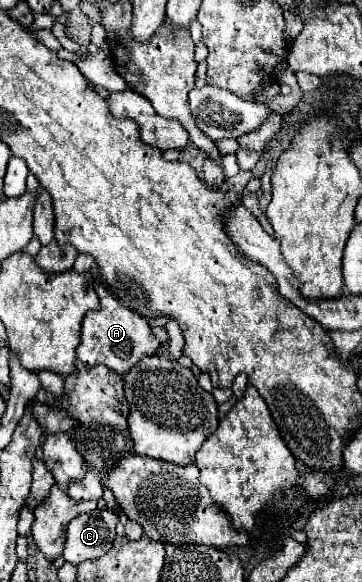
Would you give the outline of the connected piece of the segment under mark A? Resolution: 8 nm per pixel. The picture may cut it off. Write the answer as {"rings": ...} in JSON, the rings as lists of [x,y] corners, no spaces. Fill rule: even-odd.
{"rings":[[[96,284],[96,294],[100,298],[102,308],[98,312],[88,312],[82,322],[82,338],[80,338],[80,346],[76,348],[78,360],[82,360],[88,368],[96,364],[104,364],[116,374],[124,376],[132,366],[136,366],[140,358],[156,354],[162,344],[152,334],[148,322],[140,314],[126,308],[120,300],[116,300],[104,284]]]}

